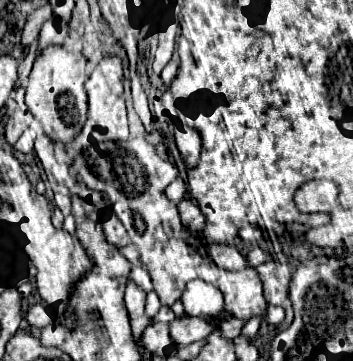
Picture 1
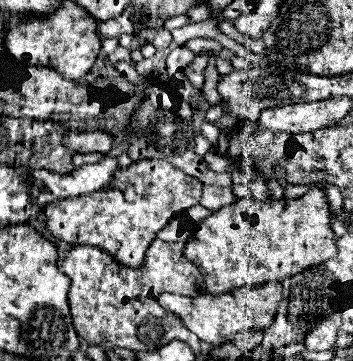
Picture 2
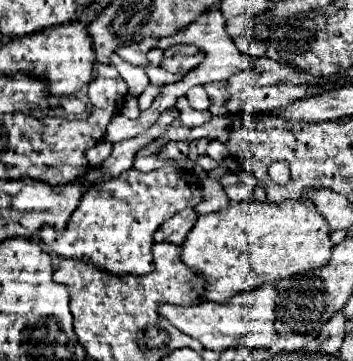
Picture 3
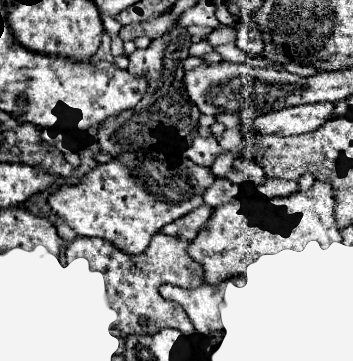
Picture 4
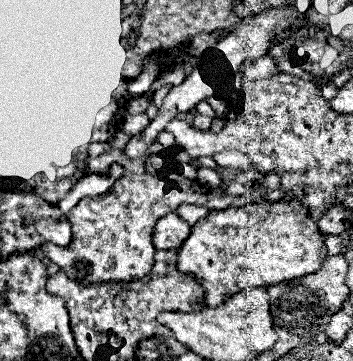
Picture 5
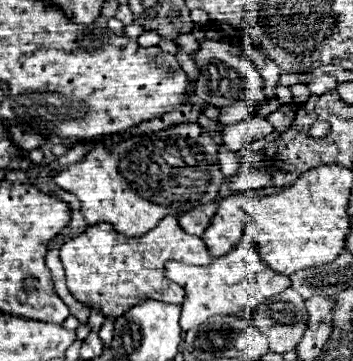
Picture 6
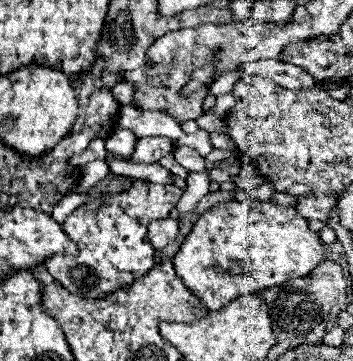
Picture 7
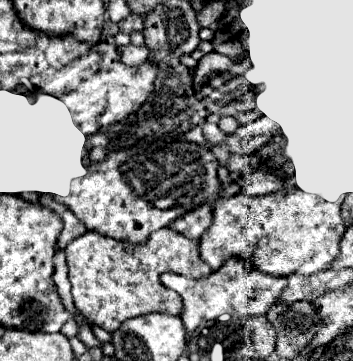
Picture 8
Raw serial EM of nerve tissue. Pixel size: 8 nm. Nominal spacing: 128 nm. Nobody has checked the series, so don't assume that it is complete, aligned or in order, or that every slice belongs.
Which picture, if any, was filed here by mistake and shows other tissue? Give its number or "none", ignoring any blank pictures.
1

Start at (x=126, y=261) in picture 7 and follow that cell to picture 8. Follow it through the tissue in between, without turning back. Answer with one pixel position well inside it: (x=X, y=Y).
(x=137, y=190)

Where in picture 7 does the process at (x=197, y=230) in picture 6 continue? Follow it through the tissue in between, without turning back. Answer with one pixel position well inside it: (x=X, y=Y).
(x=162, y=234)

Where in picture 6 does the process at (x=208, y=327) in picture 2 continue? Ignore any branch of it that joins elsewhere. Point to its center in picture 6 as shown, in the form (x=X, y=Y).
(x=235, y=284)

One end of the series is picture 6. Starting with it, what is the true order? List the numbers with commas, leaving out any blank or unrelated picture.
6, 8, 4, 2, 3, 5, 7

